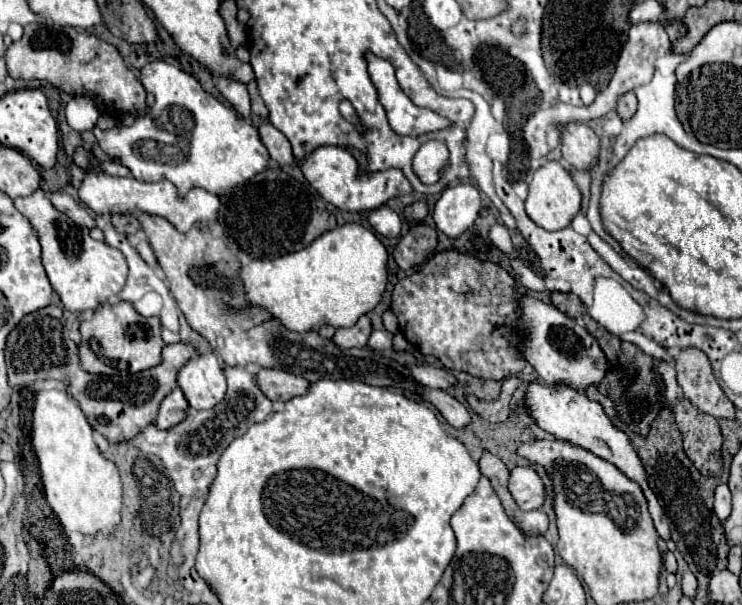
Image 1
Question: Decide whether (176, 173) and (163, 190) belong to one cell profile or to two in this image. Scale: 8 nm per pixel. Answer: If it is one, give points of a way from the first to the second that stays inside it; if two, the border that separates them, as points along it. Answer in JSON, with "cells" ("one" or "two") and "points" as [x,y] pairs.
{"cells":"two","points":[[138,179],[139,181],[157,182],[165,178],[175,185],[178,198],[182,200],[193,189],[200,188]]}

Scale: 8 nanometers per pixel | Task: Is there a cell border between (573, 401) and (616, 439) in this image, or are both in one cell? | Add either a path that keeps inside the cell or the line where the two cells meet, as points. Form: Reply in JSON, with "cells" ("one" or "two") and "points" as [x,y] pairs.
{"cells":"one","points":[[588,424]]}

